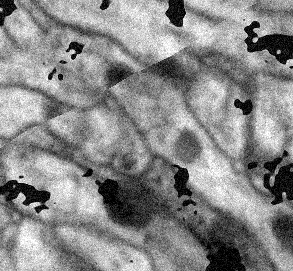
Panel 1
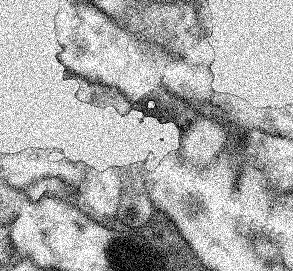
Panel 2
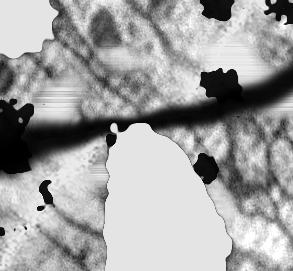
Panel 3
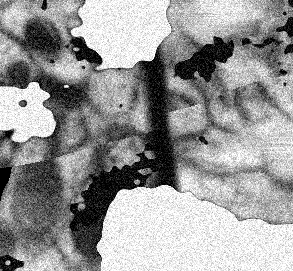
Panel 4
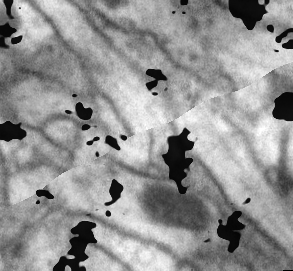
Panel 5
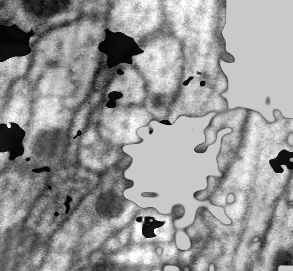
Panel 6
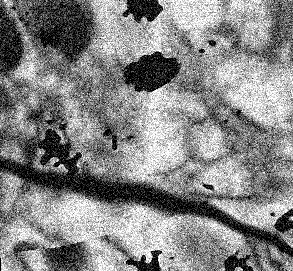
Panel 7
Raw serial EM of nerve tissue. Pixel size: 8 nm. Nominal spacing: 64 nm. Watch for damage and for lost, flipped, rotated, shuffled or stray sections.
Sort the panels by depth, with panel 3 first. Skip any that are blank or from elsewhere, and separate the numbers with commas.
3, 5, 2, 1, 6, 7, 4

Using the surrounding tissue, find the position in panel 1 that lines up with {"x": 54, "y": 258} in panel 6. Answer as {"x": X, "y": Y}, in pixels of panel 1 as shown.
{"x": 237, "y": 206}

